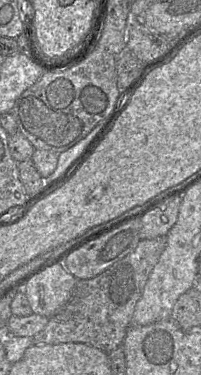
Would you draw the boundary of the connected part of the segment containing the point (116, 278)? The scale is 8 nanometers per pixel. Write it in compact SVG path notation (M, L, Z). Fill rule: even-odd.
M166 236L141 240L127 256L91 279L78 280L71 298L46 326L31 337L32 344L79 342L105 353L120 347L148 277L166 246Z

